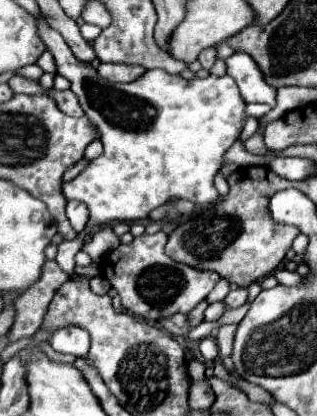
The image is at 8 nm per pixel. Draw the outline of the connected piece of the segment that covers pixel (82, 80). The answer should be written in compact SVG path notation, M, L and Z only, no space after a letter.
M36 16L36 24L40 40L56 60L58 74L70 80L84 114L98 128L100 140L104 144L102 156L94 158L74 180L62 184L62 194L66 200L78 200L86 204L90 212L86 232L92 232L94 228L106 226L110 222L132 222L148 218L154 208L162 206L172 196L190 200L202 208L214 206L220 200L220 194L214 188L214 176L222 168L226 150L238 140L246 122L246 102L238 94L236 82L228 74L208 74L206 78L184 80L182 76L172 76L164 70L146 70L138 80L128 84L108 82L100 78L90 64L76 60L60 32L52 30L44 16Z

